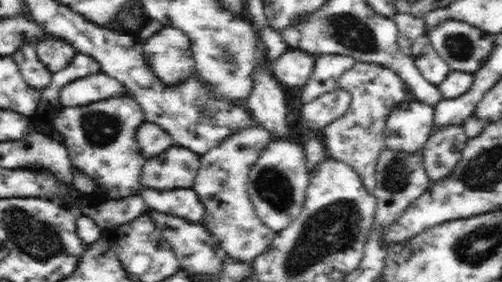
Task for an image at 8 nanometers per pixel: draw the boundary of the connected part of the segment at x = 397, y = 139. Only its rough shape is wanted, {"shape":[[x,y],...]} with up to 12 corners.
{"shape":[[410,97],[392,109],[385,147],[423,151],[434,108]]}

